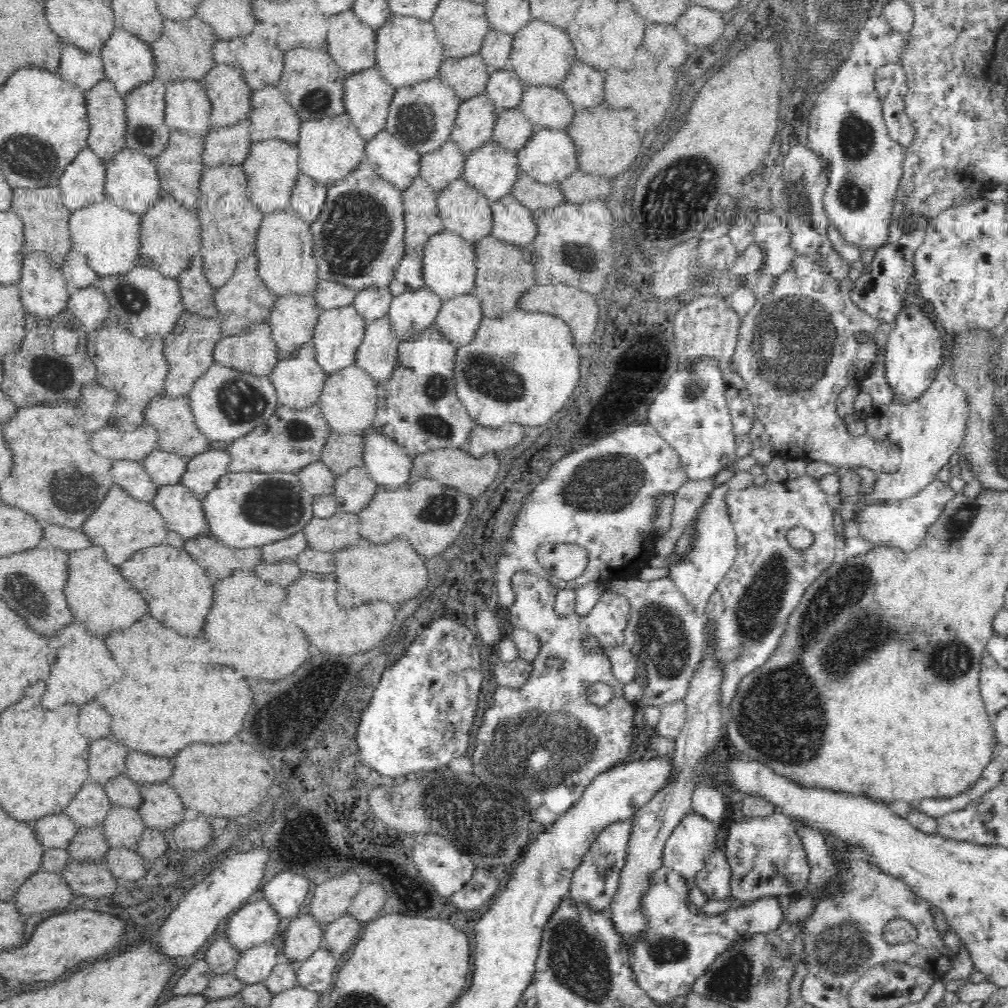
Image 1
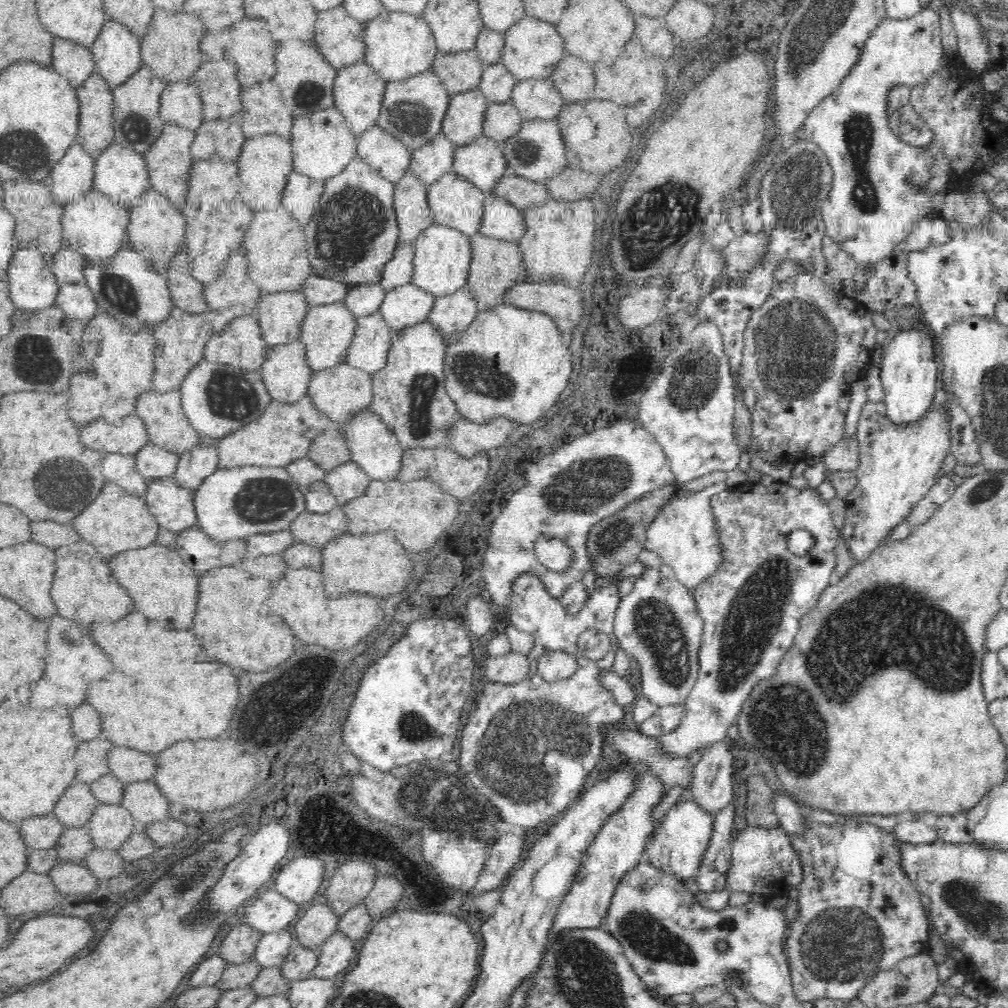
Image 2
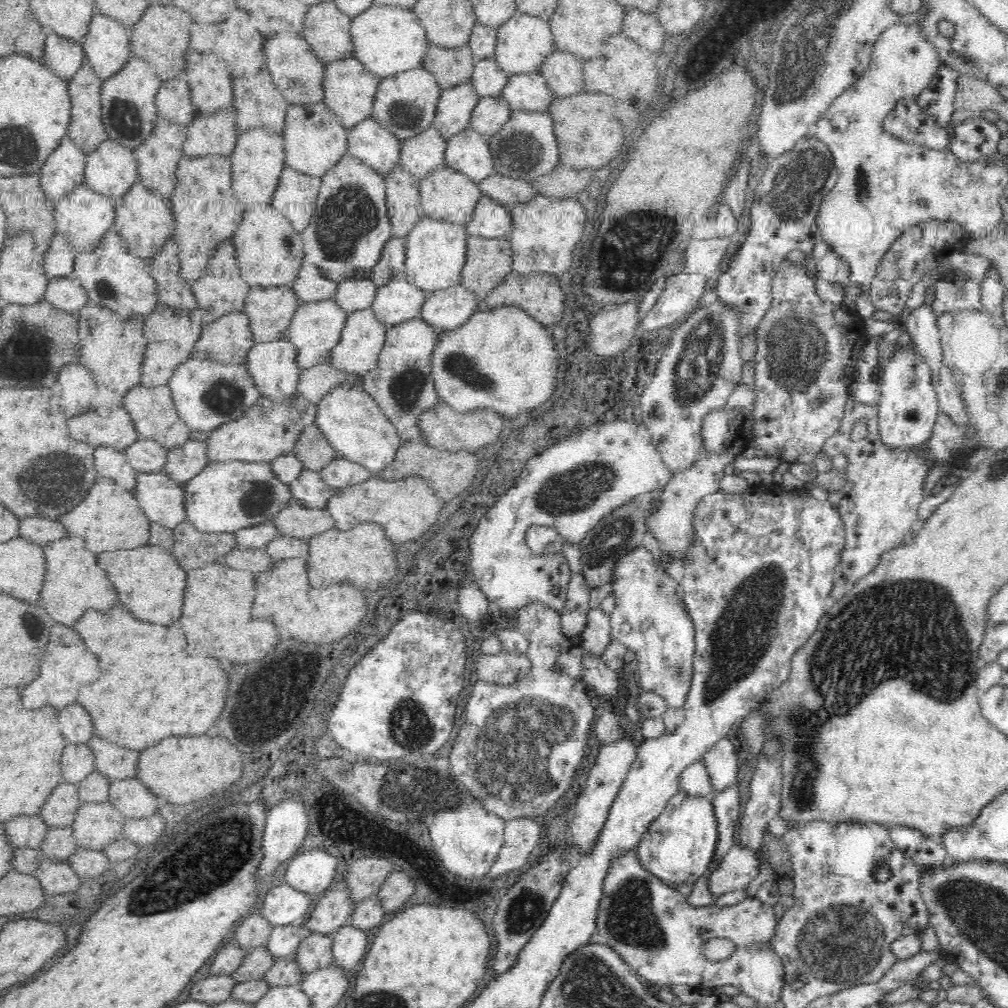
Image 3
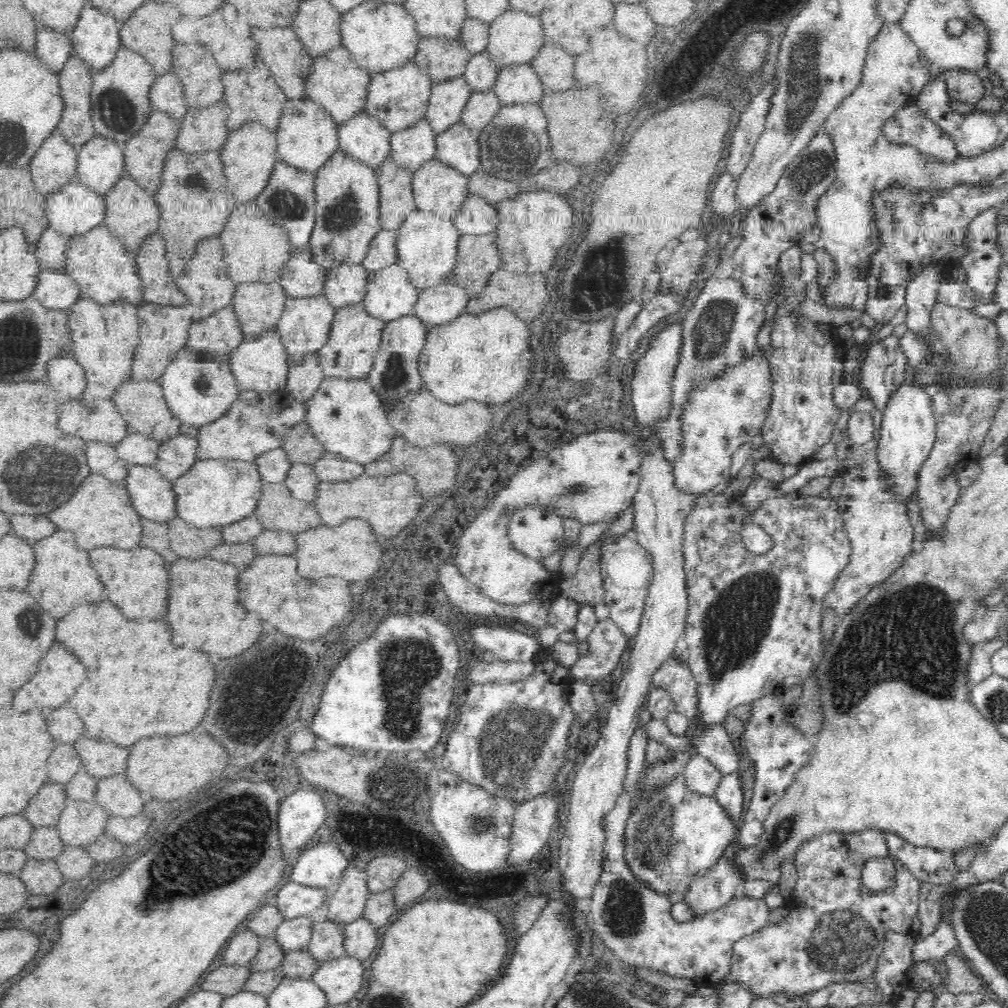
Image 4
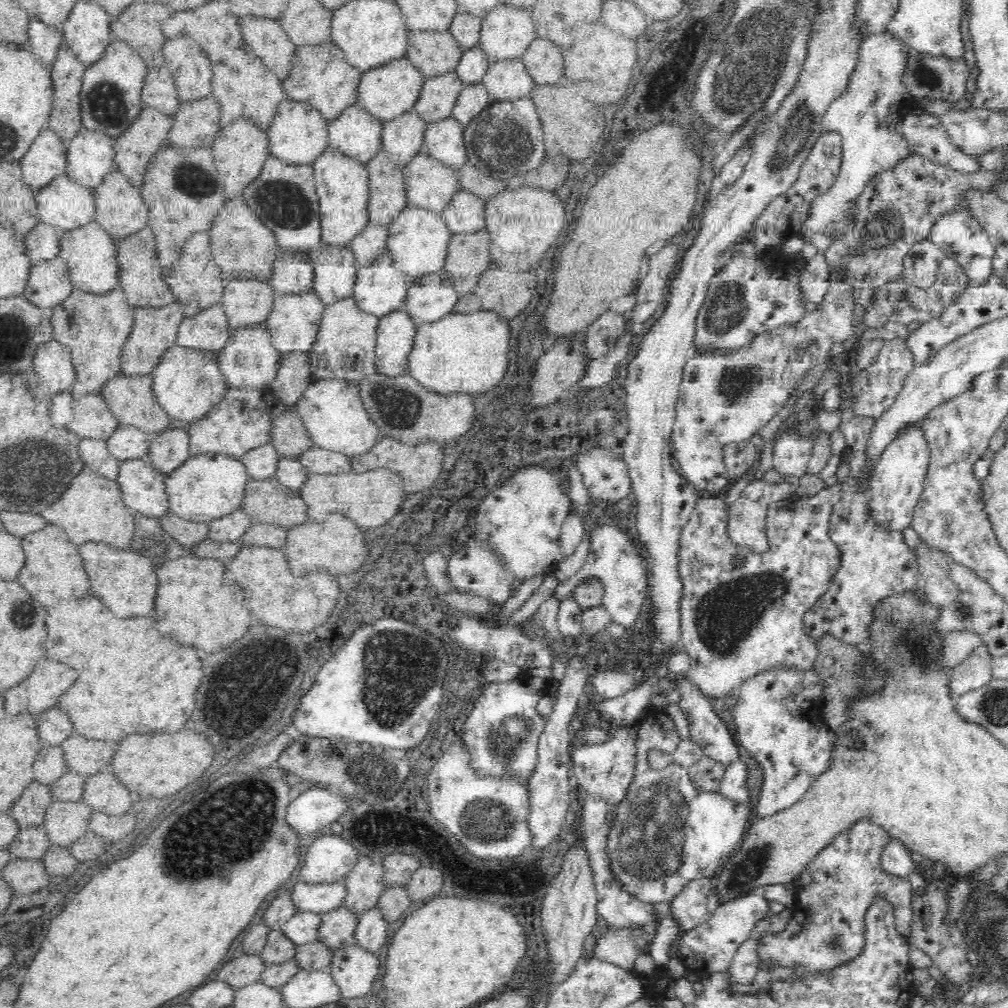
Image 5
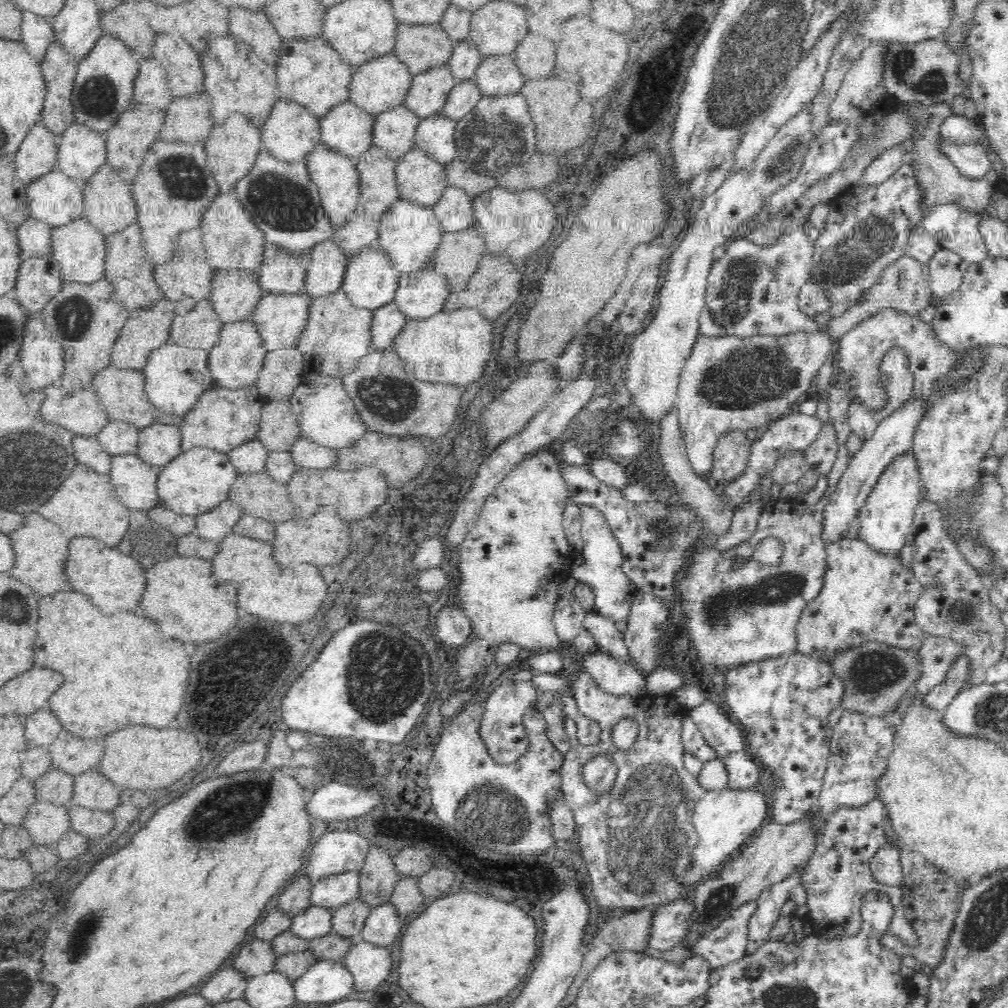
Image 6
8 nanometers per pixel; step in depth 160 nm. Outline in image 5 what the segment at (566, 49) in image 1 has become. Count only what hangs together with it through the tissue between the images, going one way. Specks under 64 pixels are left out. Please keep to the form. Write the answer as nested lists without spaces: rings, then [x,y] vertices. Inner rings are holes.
[[[502,4],[481,17],[478,46],[491,61],[522,56],[532,38],[530,10]]]

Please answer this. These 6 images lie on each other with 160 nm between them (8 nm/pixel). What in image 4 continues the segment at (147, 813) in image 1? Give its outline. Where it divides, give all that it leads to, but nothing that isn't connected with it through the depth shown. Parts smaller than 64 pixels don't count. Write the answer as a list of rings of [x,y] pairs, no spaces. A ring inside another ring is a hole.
[[[116,774],[95,782],[92,800],[111,816],[130,817],[143,806],[140,794],[125,775]]]

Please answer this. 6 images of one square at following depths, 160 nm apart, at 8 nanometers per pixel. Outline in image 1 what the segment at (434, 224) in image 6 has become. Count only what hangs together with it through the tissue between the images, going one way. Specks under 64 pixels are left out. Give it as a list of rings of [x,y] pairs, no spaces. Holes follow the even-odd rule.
[[[448,229],[435,232],[425,242],[422,254],[422,280],[424,287],[442,300],[472,292],[475,281],[475,247],[459,234]]]

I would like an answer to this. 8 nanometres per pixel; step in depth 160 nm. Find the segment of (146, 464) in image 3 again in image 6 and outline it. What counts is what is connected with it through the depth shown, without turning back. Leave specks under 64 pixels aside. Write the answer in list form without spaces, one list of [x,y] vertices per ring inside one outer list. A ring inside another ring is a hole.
[[[111,420],[98,434],[98,444],[113,457],[134,454],[140,429],[126,420]]]

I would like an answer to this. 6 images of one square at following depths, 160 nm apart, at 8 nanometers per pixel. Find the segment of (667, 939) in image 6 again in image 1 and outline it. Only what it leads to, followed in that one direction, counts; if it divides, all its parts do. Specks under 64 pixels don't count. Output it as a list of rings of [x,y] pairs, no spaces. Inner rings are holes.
[[[784,812],[747,818],[725,826],[726,857],[731,866],[731,896],[744,902],[800,892],[808,887],[811,867],[796,834],[792,819]]]

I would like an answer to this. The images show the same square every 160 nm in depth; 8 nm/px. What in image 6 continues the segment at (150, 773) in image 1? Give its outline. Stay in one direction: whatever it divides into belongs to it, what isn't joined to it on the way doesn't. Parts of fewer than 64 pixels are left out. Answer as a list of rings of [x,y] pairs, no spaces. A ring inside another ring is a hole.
[[[64,732],[57,736],[48,750],[51,751],[51,767],[75,777],[90,769],[96,769],[104,755],[104,744],[101,740],[76,738]]]

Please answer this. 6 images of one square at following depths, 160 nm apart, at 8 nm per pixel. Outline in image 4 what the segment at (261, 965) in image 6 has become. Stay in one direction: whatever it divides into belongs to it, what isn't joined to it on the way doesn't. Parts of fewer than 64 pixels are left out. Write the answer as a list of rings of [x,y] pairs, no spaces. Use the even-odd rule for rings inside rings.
[[[221,964],[216,970],[210,972],[200,988],[224,993],[224,996],[234,996],[243,990],[248,978],[253,974],[253,967]]]

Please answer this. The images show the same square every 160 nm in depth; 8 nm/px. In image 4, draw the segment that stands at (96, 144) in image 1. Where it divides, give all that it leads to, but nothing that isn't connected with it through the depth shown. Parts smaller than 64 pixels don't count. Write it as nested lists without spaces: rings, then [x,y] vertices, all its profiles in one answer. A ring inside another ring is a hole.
[[[72,54],[57,73],[64,108],[56,129],[75,147],[86,144],[96,134],[90,119],[92,72],[78,55]]]

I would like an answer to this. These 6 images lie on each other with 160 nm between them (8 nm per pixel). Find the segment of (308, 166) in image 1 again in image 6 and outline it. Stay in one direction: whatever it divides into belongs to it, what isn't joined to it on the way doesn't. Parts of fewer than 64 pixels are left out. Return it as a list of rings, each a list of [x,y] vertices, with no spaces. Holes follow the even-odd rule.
[[[278,100],[262,126],[262,146],[268,148],[272,156],[282,160],[293,160],[303,157],[304,153],[314,150],[320,144],[320,118],[314,116],[307,108],[289,100]]]

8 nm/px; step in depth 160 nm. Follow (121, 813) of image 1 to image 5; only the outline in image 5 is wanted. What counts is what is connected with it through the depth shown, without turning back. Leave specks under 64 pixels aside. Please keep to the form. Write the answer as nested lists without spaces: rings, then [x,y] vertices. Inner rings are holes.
[[[52,802],[44,810],[44,834],[52,844],[68,846],[75,838],[84,836],[91,815],[95,809],[86,806],[84,802]]]

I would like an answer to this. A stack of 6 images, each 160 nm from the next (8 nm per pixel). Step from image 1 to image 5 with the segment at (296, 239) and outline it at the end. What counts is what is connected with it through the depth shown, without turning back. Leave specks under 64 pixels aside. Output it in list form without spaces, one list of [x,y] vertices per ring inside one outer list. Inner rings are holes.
[[[240,196],[226,200],[210,226],[212,260],[222,270],[223,284],[232,280],[266,280],[278,249],[274,233],[252,214]]]

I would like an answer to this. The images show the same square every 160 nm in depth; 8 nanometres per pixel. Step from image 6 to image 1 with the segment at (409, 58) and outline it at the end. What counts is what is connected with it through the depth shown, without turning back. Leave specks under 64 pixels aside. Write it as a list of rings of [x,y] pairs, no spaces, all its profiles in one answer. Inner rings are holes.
[[[480,53],[465,57],[444,56],[439,64],[438,76],[450,85],[463,101],[471,96],[482,94],[489,73]]]

